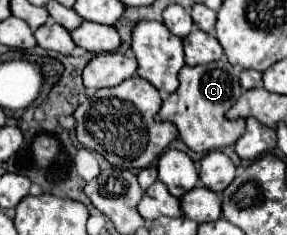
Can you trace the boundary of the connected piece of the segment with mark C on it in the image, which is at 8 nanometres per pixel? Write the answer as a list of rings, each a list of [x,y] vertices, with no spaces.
[[[224,61],[182,67],[180,87],[168,95],[162,103],[162,109],[156,113],[156,121],[170,121],[178,127],[180,139],[196,153],[208,153],[222,147],[232,147],[244,133],[244,121],[228,121],[226,111],[238,101],[242,87],[234,73],[234,67]]]

